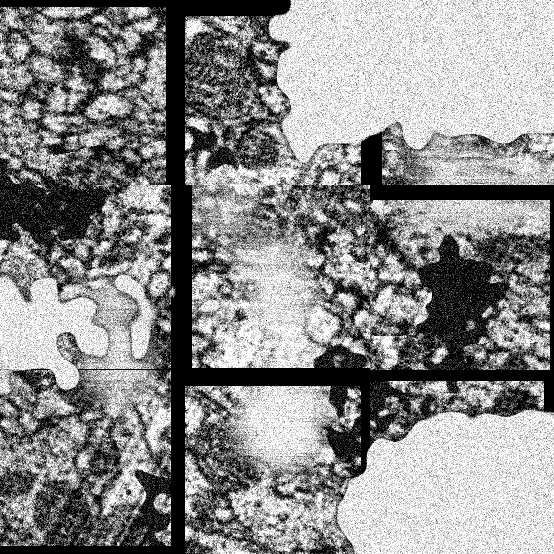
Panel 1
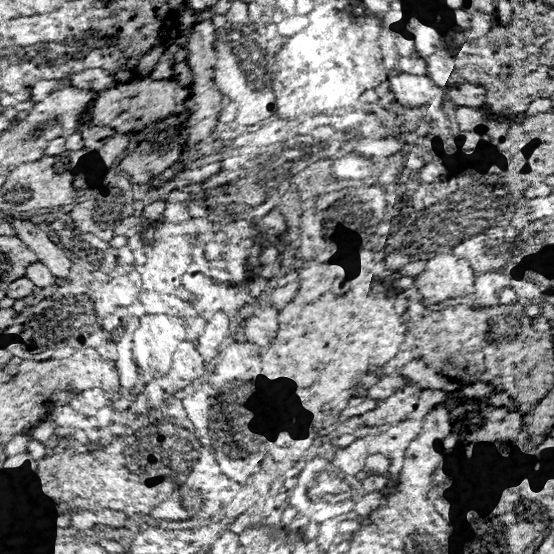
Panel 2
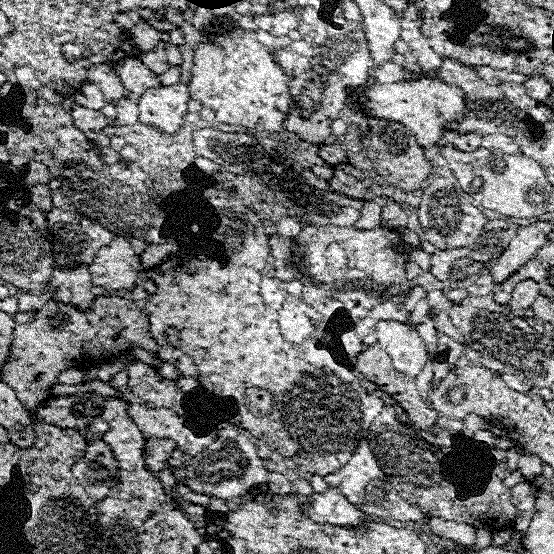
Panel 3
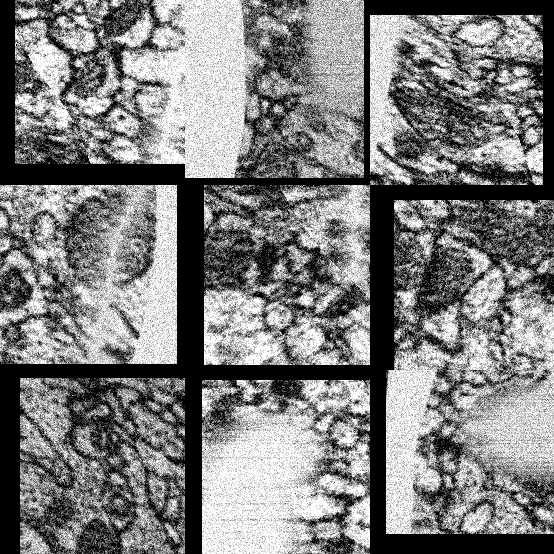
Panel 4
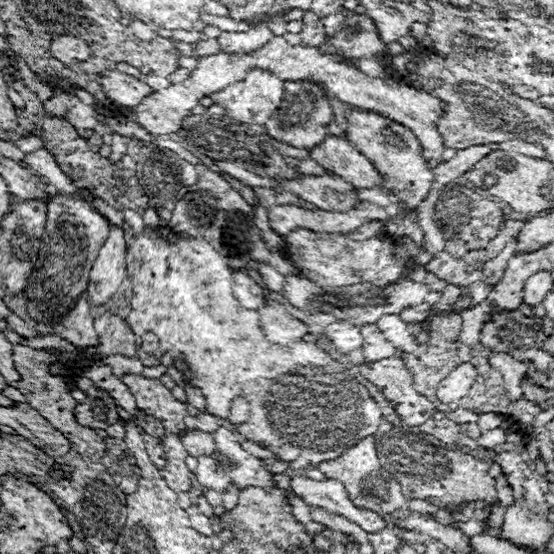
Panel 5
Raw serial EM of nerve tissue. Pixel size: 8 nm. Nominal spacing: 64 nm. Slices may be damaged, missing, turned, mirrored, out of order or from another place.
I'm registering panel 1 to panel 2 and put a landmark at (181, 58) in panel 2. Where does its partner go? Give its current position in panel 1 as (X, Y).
(372, 262)

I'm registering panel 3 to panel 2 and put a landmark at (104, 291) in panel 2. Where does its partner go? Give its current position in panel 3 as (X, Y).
(457, 304)

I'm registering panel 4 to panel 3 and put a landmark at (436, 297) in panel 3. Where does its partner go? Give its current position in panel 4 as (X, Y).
(462, 426)

